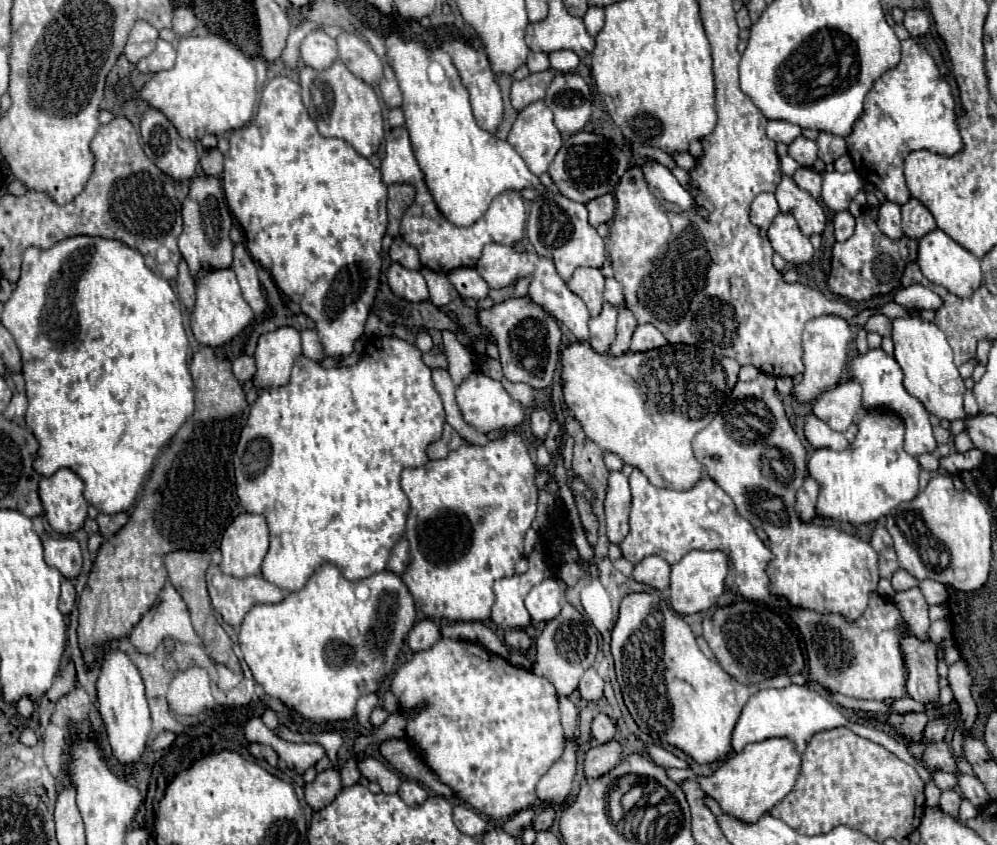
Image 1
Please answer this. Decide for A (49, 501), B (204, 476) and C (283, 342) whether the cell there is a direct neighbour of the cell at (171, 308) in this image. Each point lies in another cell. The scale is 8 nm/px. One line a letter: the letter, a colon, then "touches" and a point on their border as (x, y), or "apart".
A: touches (77, 476)
B: touches (173, 435)
C: apart

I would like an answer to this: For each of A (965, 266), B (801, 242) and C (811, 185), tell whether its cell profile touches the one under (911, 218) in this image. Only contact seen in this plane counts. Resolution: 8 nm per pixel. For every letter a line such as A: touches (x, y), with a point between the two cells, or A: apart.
A: touches (928, 232)
B: apart
C: apart

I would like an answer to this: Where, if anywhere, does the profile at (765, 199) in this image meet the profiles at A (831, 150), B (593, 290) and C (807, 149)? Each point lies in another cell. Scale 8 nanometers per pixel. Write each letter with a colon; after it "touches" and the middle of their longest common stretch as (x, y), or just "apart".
A: apart
B: apart
C: apart

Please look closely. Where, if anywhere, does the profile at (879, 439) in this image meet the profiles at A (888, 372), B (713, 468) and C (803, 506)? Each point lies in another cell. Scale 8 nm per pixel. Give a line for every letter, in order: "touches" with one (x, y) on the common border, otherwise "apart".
A: touches (904, 423)
B: touches (806, 465)
C: touches (818, 494)

